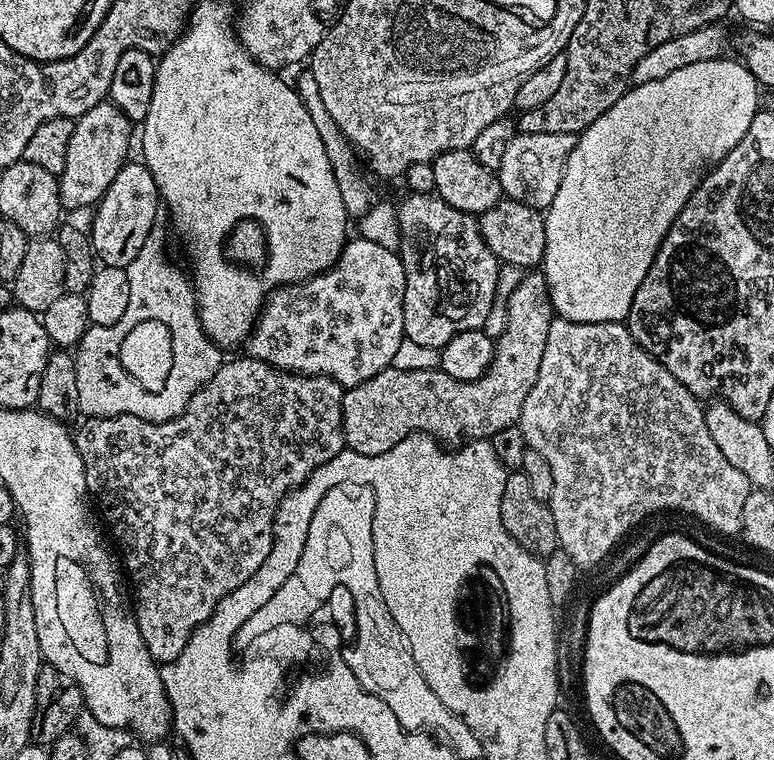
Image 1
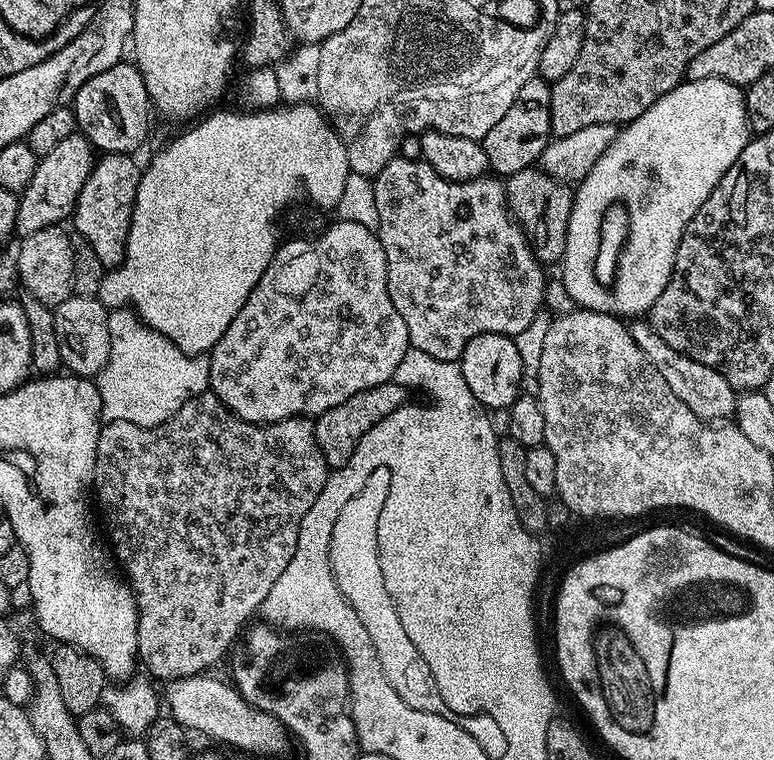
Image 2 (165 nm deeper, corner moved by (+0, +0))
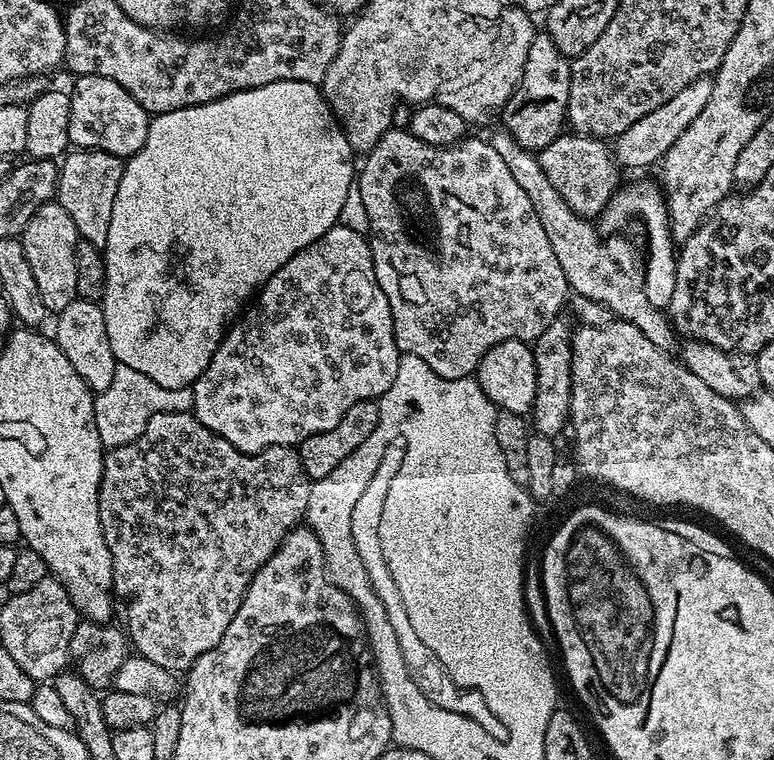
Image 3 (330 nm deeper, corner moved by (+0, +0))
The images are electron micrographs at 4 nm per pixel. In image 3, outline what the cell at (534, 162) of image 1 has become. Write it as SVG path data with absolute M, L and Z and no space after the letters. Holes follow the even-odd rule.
M700 76L694 82L690 82L690 86L686 86L686 90L678 90L678 94L674 98L670 98L670 102L662 102L662 106L658 106L658 110L650 110L650 114L646 114L646 118L638 118L638 122L634 122L634 126L630 126L630 130L615 137L614 159L617 165L623 166L625 169L627 169L626 167L648 168L651 164L652 167L659 165L666 150L670 150L670 146L674 146L674 142L678 142L682 130L686 130L686 126L690 126L690 122L694 122L694 118L698 118L698 114L702 114L707 100L710 99L711 89L712 76Z

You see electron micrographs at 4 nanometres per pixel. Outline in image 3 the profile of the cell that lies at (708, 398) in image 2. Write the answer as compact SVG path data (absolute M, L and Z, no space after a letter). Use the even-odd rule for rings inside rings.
M497 130L493 136L490 136L490 143L494 146L494 150L498 150L502 162L506 162L510 175L517 180L518 186L522 186L522 190L530 197L530 202L534 202L538 222L542 222L542 227L546 230L546 238L550 241L550 247L562 266L562 274L566 274L569 289L573 293L584 295L608 307L615 319L625 320L638 326L638 330L642 330L642 334L646 334L646 338L650 338L654 346L665 350L672 350L672 347L675 349L678 336L673 329L671 319L661 309L650 306L647 291L641 285L639 288L612 261L611 254L604 249L605 241L597 225L587 216L574 214L571 206L558 194L558 190L550 186L550 180L546 178L539 159L525 148L520 148L518 142L514 142L514 138L503 130Z

